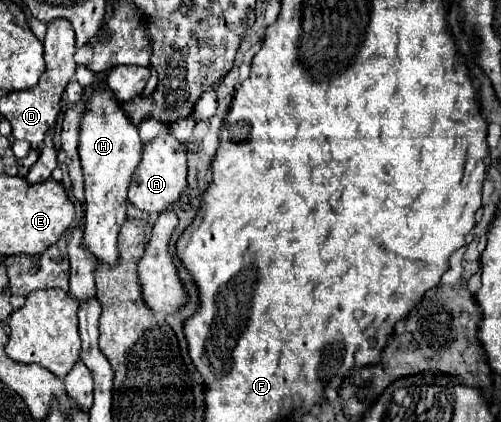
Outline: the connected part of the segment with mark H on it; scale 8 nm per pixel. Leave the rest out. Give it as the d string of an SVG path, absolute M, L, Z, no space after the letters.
M111 90L95 92L89 102L85 116L81 120L81 138L79 138L79 156L85 178L85 228L83 228L83 246L101 264L117 266L119 250L117 238L119 228L125 222L127 206L127 188L141 160L141 138L137 126L123 114L119 102Z

